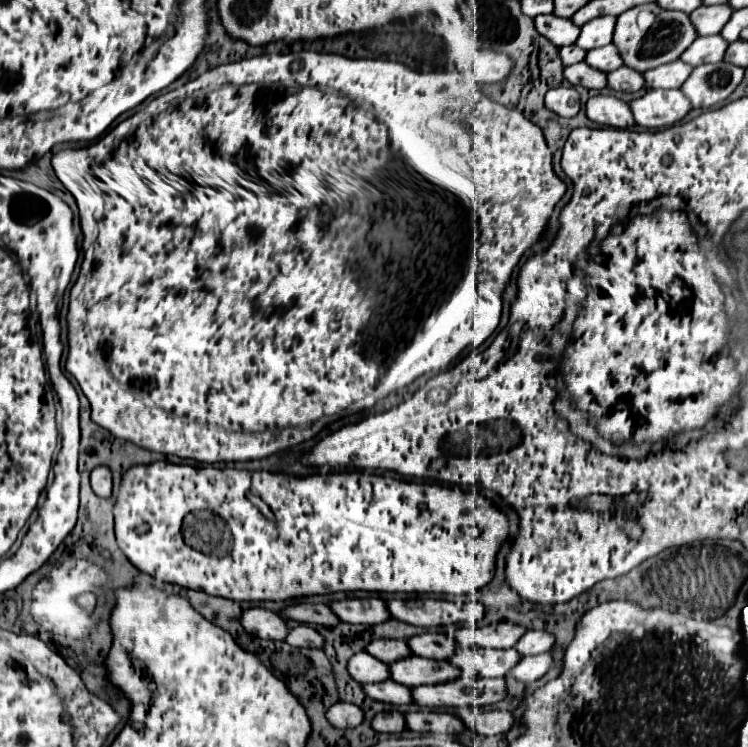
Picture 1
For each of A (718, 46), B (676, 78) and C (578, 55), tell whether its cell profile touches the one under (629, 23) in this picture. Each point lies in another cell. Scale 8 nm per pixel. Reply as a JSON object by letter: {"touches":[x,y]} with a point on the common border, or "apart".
{"A":{"touches":[688,47]},"B":{"touches":[661,65]},"C":"apart"}

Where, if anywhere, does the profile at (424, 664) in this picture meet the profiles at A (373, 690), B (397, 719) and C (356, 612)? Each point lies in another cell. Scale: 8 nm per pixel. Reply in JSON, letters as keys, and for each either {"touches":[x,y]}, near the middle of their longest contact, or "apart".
{"A":{"touches":[400,683]},"B":"apart","C":"apart"}

